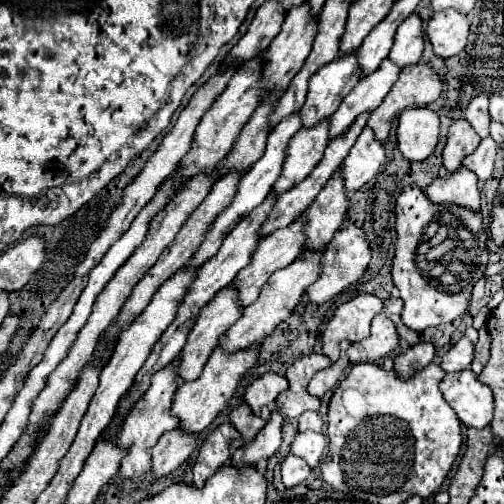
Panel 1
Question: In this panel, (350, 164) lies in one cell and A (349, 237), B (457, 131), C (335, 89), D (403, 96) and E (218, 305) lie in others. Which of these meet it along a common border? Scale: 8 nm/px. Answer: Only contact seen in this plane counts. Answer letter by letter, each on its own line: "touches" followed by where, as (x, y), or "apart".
A: apart
B: apart
C: apart
D: touches (373, 134)
E: apart

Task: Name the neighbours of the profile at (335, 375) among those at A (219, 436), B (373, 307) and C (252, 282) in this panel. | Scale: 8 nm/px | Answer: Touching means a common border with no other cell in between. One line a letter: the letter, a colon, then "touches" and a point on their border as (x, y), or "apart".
A: apart
B: touches (339, 349)
C: apart

